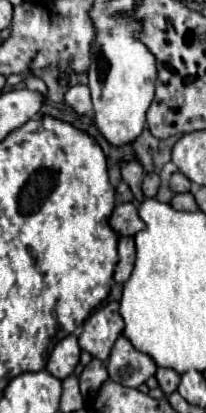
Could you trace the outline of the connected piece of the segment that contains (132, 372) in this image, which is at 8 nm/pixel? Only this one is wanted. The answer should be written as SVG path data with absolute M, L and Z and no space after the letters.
M124 335L116 339L108 359L108 375L114 383L124 387L140 387L156 373L156 369L156 363L146 353L136 351Z

